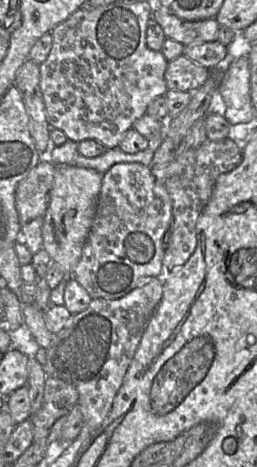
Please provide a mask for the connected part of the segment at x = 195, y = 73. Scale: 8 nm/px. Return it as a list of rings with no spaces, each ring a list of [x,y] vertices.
[[[181,55],[168,62],[165,81],[168,90],[194,92],[205,83],[210,72],[211,70]]]

